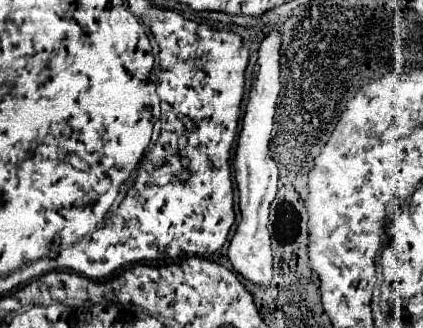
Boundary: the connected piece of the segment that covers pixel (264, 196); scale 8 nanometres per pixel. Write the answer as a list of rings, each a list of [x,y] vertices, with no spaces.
[[[272,29],[260,43],[258,49],[258,67],[252,89],[248,93],[244,125],[238,137],[238,147],[234,155],[234,171],[236,183],[240,191],[240,223],[236,233],[228,245],[228,259],[232,267],[250,283],[266,289],[272,281],[272,251],[270,251],[270,233],[268,233],[268,207],[276,195],[278,183],[278,169],[276,163],[270,159],[270,133],[272,133],[272,119],[274,119],[274,105],[280,91],[280,43],[282,33]]]

